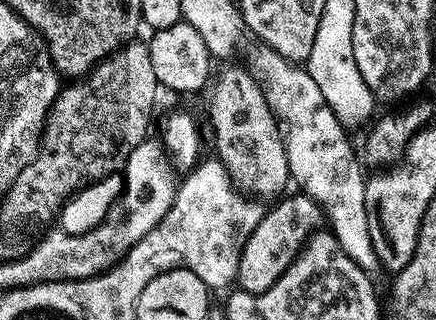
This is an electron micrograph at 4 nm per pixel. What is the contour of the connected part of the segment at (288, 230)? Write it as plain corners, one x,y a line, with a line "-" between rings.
300,191
294,192
294,194
294,197
282,196
280,200
273,203
278,203
278,205
273,205
270,209
266,208
261,214
255,231
251,231
251,235
239,255
237,267
236,284
241,285
242,294
256,295
270,289
283,275
285,268
300,253
305,242
320,226
317,224
322,224
321,206

